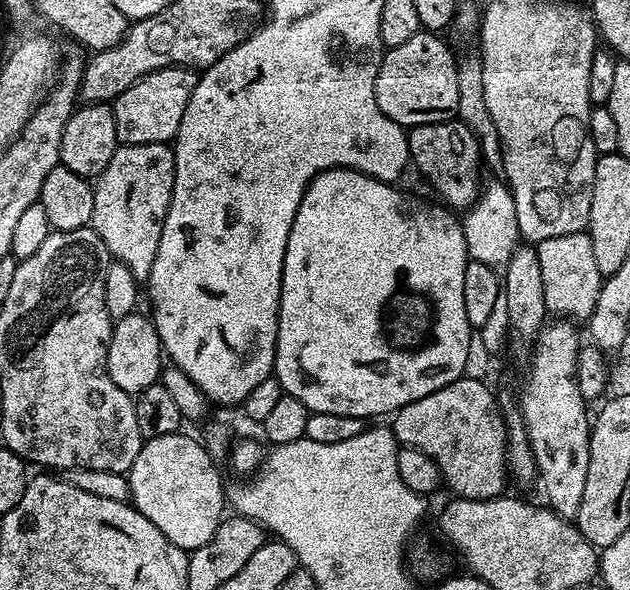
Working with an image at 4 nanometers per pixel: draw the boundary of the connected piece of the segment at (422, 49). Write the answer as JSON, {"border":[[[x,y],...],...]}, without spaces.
{"border":[[[420,32],[412,36],[404,44],[389,47],[383,53],[382,63],[376,76],[376,104],[380,104],[380,112],[388,116],[393,122],[399,122],[404,128],[436,124],[451,121],[457,115],[459,99],[459,85],[457,74],[459,63],[454,60],[454,54],[441,42],[439,35],[434,32]]]}

